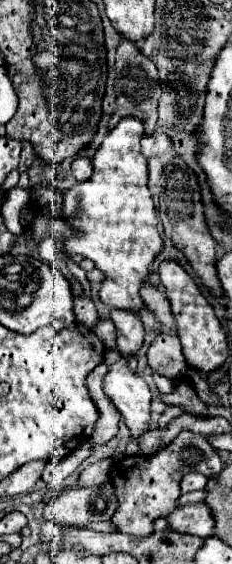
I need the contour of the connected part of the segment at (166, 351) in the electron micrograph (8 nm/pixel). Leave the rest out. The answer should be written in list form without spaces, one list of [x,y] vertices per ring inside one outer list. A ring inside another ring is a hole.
[[[158,331],[148,349],[148,365],[156,373],[160,373],[168,379],[174,379],[174,381],[186,377],[188,365],[186,365],[178,337],[170,335],[166,331]]]

